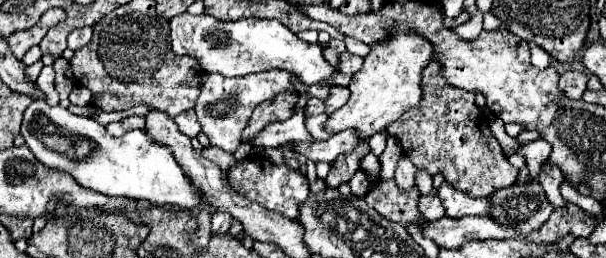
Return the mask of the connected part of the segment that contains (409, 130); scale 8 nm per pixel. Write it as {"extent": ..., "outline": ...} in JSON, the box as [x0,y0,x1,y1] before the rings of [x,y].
{"extent":[387,62,517,198],"outline":[[[431,62],[431,66],[423,70],[423,100],[419,106],[407,110],[397,122],[387,126],[387,132],[401,142],[403,152],[419,170],[429,174],[441,172],[451,186],[469,196],[485,198],[495,188],[513,184],[517,178],[517,168],[507,162],[488,121],[481,118],[481,110],[475,104],[475,94],[451,86],[443,78],[437,62]]]}

